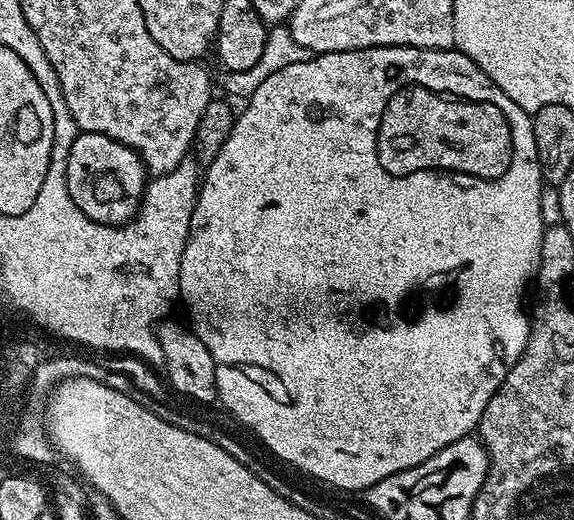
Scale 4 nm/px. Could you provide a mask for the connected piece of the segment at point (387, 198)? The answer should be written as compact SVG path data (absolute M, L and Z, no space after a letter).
M367 47L367 48L366 48L366 49L354 49L354 50L353 50L353 51L335 51L335 52L334 52L334 53L326 53L326 54L325 54L325 55L318 55L318 54L313 54L313 55L312 55L312 56L311 56L311 57L310 57L310 58L308 58L308 59L307 59L307 60L306 60L306 61L298 61L298 65L286 65L286 69L278 69L278 73L270 73L270 77L266 77L266 81L262 81L262 85L258 85L258 89L254 89L254 93L253 93L253 94L252 94L252 95L249 95L249 96L247 96L247 99L246 99L246 102L245 102L245 103L248 103L248 104L246 104L246 105L245 105L245 107L244 107L244 112L243 112L243 111L242 111L242 110L241 110L241 111L240 111L240 112L239 112L239 114L237 114L237 117L236 117L236 124L234 124L234 125L233 125L233 127L232 127L232 128L231 128L231 129L230 129L230 137L226 137L226 145L222 145L222 149L218 149L218 157L214 157L214 161L213 161L213 162L212 162L212 163L211 163L211 164L210 164L210 165L209 165L209 167L207 167L207 168L206 168L206 170L205 170L205 171L204 171L204 172L203 172L203 175L202 175L202 182L201 182L201 184L200 184L200 194L199 194L199 195L197 195L197 196L196 196L196 204L195 204L195 205L194 205L194 213L193 213L193 214L192 214L192 216L191 216L191 217L190 217L190 233L189 233L189 234L188 234L188 240L187 240L187 241L186 241L186 249L185 249L185 250L184 250L184 252L183 252L183 253L182 253L182 265L181 265L181 266L180 266L180 299L181 299L181 300L182 300L182 303L185 303L185 305L186 305L186 306L188 306L188 315L189 315L189 317L190 317L190 318L192 318L192 320L190 320L190 326L191 326L191 328L192 328L192 330L193 330L193 331L195 331L195 333L196 333L196 335L197 335L197 336L198 336L198 338L200 338L200 340L201 340L201 341L202 341L202 345L206 345L206 349L210 349L210 357L214 357L214 365L215 365L215 366L216 366L216 394L217 394L217 396L218 396L218 399L219 399L219 402L221 402L221 401L222 401L222 402L224 402L224 407L225 407L225 409L226 409L226 410L228 410L228 411L229 411L229 413L230 413L230 414L232 414L232 415L233 415L233 417L234 417L234 418L236 418L236 419L237 419L237 421L238 421L238 422L240 422L240 423L241 423L241 425L242 425L242 426L244 426L244 427L249 427L249 429L250 429L250 430L252 430L252 431L253 431L253 433L254 433L254 434L256 434L256 435L257 435L257 437L258 437L258 438L260 438L260 439L261 439L261 441L262 441L262 442L264 442L264 443L265 443L265 445L266 445L266 446L268 446L268 447L269 447L269 449L270 449L270 450L272 450L272 451L273 451L273 453L274 453L274 454L276 454L276 455L277 455L277 457L278 457L278 458L280 458L280 459L281 459L281 461L282 461L282 462L284 462L284 463L289 463L289 465L290 465L290 466L292 466L292 467L297 467L297 469L298 469L298 470L300 470L300 471L305 471L305 473L306 473L306 474L308 474L308 475L313 475L313 477L314 477L314 478L316 478L316 479L321 479L321 481L322 481L322 482L324 482L324 483L329 483L329 485L330 485L330 486L332 486L332 487L341 487L341 489L342 489L342 490L344 490L344 491L360 491L360 493L364 493L364 492L367 492L367 490L368 490L368 488L370 488L370 487L373 487L373 486L374 486L374 485L375 485L375 483L377 483L377 482L378 482L378 481L382 481L382 480L383 480L383 479L385 479L385 478L386 478L386 477L390 477L390 476L391 476L391 475L393 475L393 474L394 474L394 473L402 473L402 472L403 472L403 471L405 471L405 470L406 470L406 469L410 469L410 468L411 468L411 467L417 467L417 465L418 465L418 464L420 464L420 463L421 463L421 462L422 462L422 461L426 461L426 460L427 460L427 459L429 459L429 458L430 458L430 457L434 457L434 453L438 453L438 452L439 452L439 451L441 451L441 450L442 450L442 449L446 449L446 445L450 445L450 444L451 444L451 443L457 443L457 441L459 441L459 439L466 439L466 438L469 438L469 436L471 436L471 435L472 435L472 434L473 434L473 432L475 432L475 431L476 431L476 430L477 430L477 428L479 428L479 426L480 426L480 418L481 418L481 417L482 417L482 413L483 413L483 412L484 412L484 410L485 410L485 409L486 409L486 405L487 405L487 404L488 404L488 402L489 402L489 401L490 401L490 397L494 397L494 393L495 393L495 392L496 392L496 390L497 390L497 389L498 389L498 385L502 385L502 381L503 381L503 380L504 380L504 378L505 378L505 377L506 377L506 373L507 373L507 372L508 372L508 370L510 370L510 369L511 369L511 368L512 368L512 367L513 367L513 365L515 365L515 364L516 364L516 362L517 362L517 361L518 361L518 357L519 357L519 356L520 356L520 355L521 355L521 354L522 354L522 352L524 352L524 347L525 347L525 346L526 346L526 344L527 344L527 343L528 343L528 333L529 333L529 330L530 330L530 319L529 319L529 316L527 316L527 317L526 317L526 316L524 316L524 315L523 315L523 313L522 313L522 312L520 312L520 294L522 294L522 293L523 293L523 291L524 291L524 290L526 290L526 289L527 289L527 287L528 287L528 282L529 282L529 283L530 283L530 284L531 284L531 283L532 283L532 282L533 282L533 280L535 280L535 278L536 278L536 270L537 270L537 269L538 269L538 265L539 265L539 264L540 264L540 246L541 246L541 245L542 245L542 237L543 237L543 236L544 236L544 228L545 228L545 225L544 225L544 223L543 223L543 221L542 221L542 213L541 213L541 212L540 212L540 207L539 207L539 195L540 195L540 191L541 191L541 188L542 188L542 176L541 176L541 174L540 174L540 162L539 162L539 161L538 161L538 149L537 149L537 148L536 148L536 142L535 142L535 141L534 141L534 129L533 129L533 128L532 128L532 115L531 115L531 114L529 114L529 112L527 112L527 111L524 111L524 110L522 110L522 109L521 109L521 108L520 108L520 107L519 107L519 106L518 106L518 105L514 105L514 101L510 101L510 97L506 97L506 93L502 93L502 89L498 89L498 85L494 85L494 81L490 81L490 77L486 77L486 73L482 73L482 69L478 69L478 65L474 65L474 61L470 61L470 57L466 57L466 56L465 56L465 55L463 55L463 54L462 54L462 53L461 53L461 51L458 51L458 50L455 50L455 49L449 49L449 50L446 50L446 51L431 51L431 50L430 50L430 49L418 49L418 48L417 48L417 47Z

